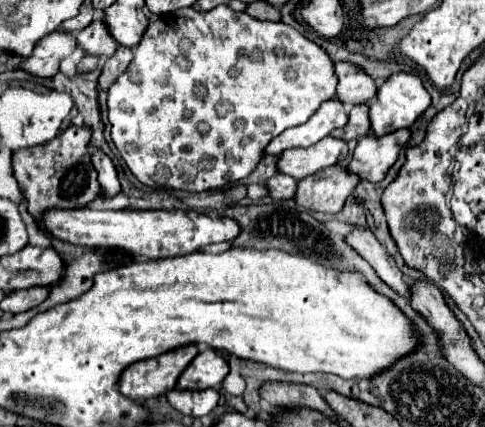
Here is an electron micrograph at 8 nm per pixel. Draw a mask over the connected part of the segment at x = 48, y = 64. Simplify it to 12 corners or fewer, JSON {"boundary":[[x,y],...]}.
{"boundary":[[56,29],[40,39],[20,69],[38,77],[58,73],[78,43]]}

